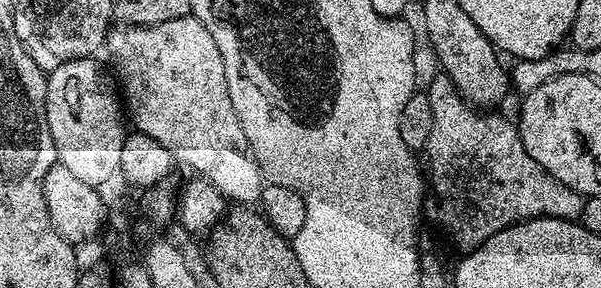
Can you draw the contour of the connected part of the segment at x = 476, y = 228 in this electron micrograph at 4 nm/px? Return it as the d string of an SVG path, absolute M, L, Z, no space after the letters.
M438 73L425 87L429 97L429 109L433 109L433 130L425 156L431 162L429 187L439 198L439 215L451 234L451 239L460 247L460 252L476 251L493 233L501 229L524 223L527 219L570 219L578 220L583 214L584 196L569 189L561 181L553 178L525 149L519 136L518 126L507 119L486 119L474 106L468 105L453 81L445 74Z

